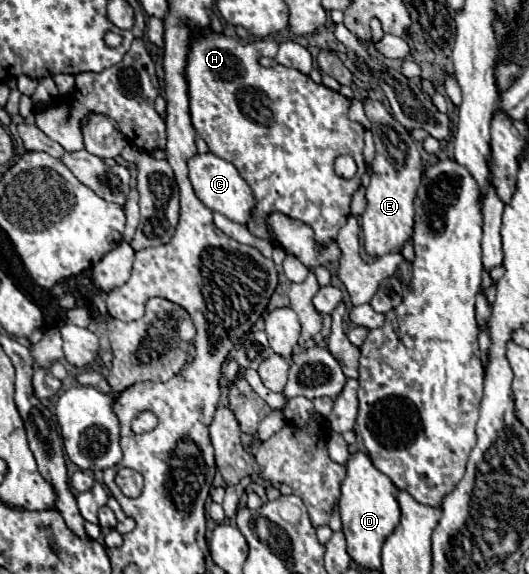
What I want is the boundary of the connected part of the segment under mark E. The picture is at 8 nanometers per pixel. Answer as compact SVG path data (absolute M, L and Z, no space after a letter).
M364 97L362 105L372 123L370 131L374 133L376 157L372 161L372 179L366 187L366 211L360 215L360 225L364 231L366 251L382 257L386 253L400 251L406 239L412 235L414 199L422 181L422 159L410 133L392 117L384 103Z

